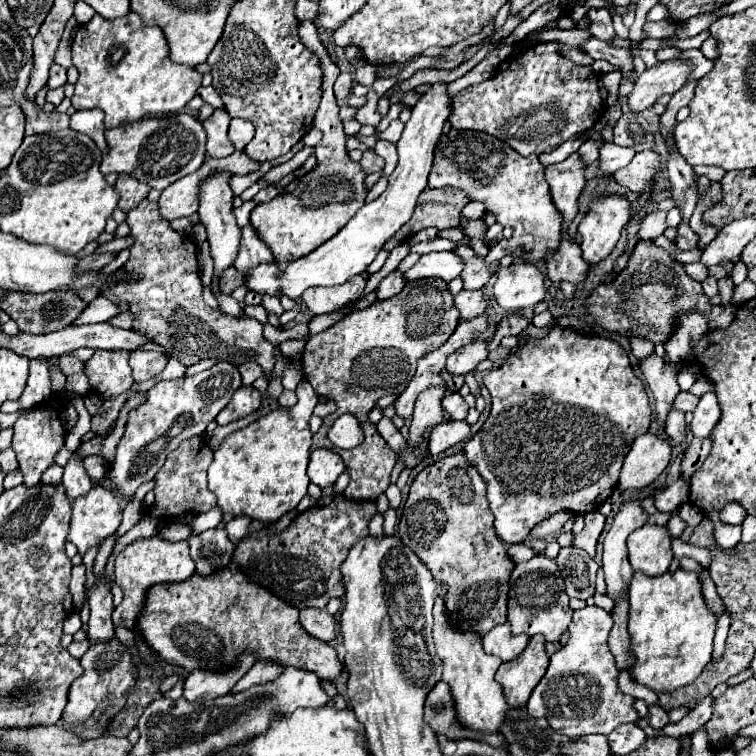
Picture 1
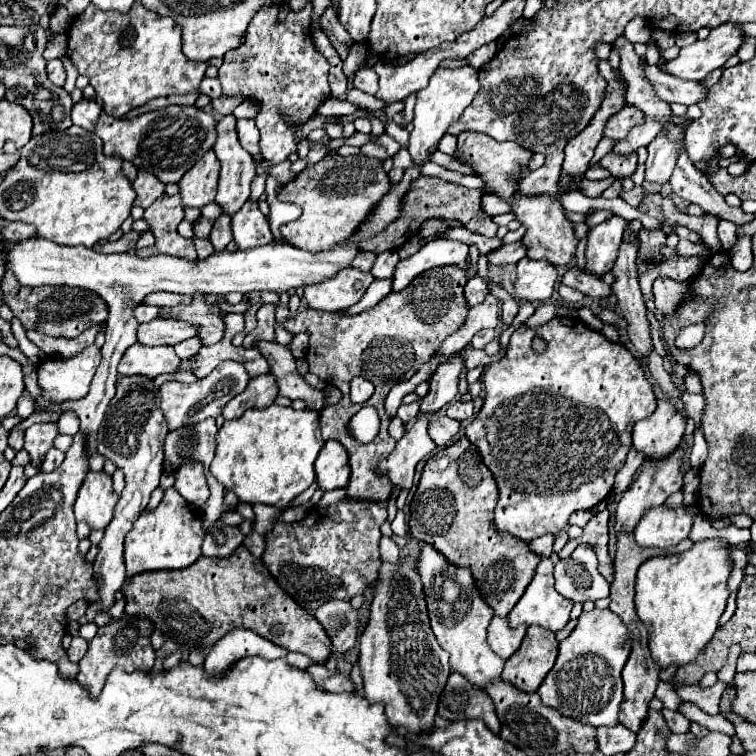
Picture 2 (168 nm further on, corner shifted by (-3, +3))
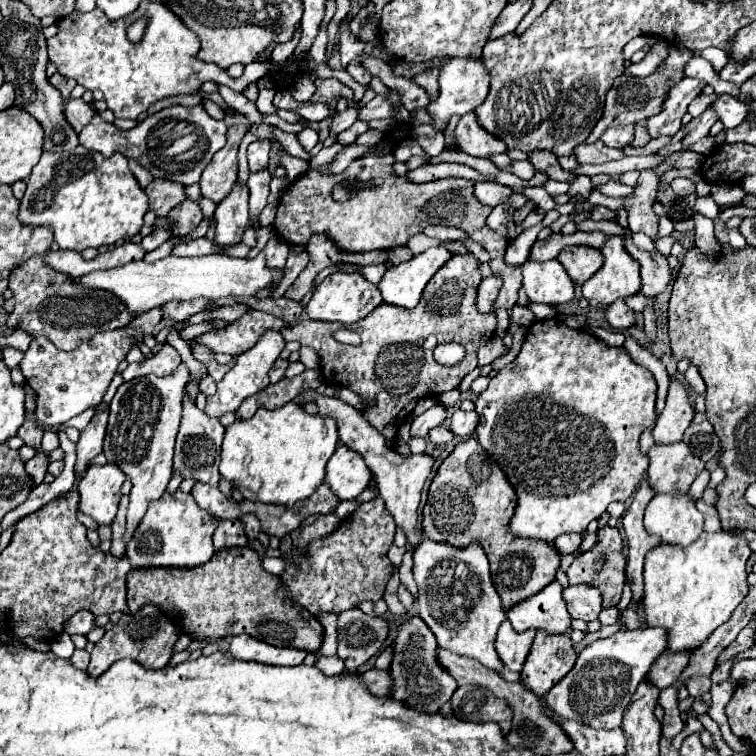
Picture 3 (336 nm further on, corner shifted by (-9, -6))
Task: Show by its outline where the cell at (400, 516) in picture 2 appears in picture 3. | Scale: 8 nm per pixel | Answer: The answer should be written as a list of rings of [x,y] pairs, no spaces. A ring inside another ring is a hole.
[[[424,540],[413,553],[414,578],[420,588],[420,618],[434,632],[440,648],[452,650],[480,660],[492,670],[500,670],[502,662],[494,650],[498,626],[506,620],[500,596],[490,578],[488,558],[480,544],[456,548],[450,544]]]

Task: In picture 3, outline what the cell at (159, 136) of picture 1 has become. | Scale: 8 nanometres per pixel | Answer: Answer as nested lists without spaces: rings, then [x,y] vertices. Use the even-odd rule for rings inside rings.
[[[170,106],[152,116],[146,116],[130,130],[118,130],[114,124],[104,122],[96,112],[94,118],[82,128],[78,138],[84,148],[100,152],[106,158],[114,152],[120,152],[126,158],[138,160],[146,170],[154,174],[154,178],[166,178],[188,186],[200,180],[200,174],[212,156],[226,144],[226,130],[228,126],[224,120],[210,118],[202,106]],[[174,148],[180,150],[174,152]]]

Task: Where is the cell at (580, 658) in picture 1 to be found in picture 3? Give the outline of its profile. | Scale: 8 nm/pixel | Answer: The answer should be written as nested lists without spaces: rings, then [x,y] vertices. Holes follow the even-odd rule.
[[[644,628],[616,632],[606,640],[596,640],[586,646],[576,660],[576,666],[556,682],[544,696],[546,704],[562,718],[584,722],[592,728],[612,728],[620,726],[622,714],[636,692],[638,684],[644,680],[652,664],[662,652],[668,650],[668,630],[666,628]]]

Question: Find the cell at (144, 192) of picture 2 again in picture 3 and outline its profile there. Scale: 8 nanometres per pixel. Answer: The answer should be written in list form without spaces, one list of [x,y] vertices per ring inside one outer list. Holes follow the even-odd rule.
[[[154,180],[146,186],[146,194],[150,198],[150,210],[156,212],[156,216],[164,218],[168,212],[186,200],[184,184],[170,182],[170,180]]]

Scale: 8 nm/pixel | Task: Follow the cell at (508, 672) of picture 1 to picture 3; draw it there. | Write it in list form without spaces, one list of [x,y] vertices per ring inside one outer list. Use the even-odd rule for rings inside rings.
[[[538,630],[524,670],[520,672],[522,682],[536,696],[544,696],[574,668],[576,658],[578,654],[574,652],[570,634],[548,634]]]

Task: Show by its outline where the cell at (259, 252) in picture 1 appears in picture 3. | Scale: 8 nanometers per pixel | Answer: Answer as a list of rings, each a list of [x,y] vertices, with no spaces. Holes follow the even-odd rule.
[[[268,168],[250,174],[248,180],[248,190],[250,190],[250,220],[258,222],[258,216],[262,212],[262,208],[266,206],[266,198],[268,198],[268,184],[270,184],[272,176],[268,172]]]

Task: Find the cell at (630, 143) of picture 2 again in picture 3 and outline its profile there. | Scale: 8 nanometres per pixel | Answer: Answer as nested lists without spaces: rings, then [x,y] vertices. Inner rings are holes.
[[[682,78],[670,92],[668,98],[664,100],[664,108],[660,114],[648,118],[644,122],[650,138],[660,138],[666,134],[676,134],[682,126],[682,116],[686,114],[686,108],[690,100],[694,100],[702,90],[706,82],[696,80],[696,78]]]

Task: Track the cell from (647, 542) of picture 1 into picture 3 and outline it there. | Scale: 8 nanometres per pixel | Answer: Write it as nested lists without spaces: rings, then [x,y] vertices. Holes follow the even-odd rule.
[[[688,492],[656,494],[646,506],[644,526],[662,542],[688,546],[702,532],[702,512]]]

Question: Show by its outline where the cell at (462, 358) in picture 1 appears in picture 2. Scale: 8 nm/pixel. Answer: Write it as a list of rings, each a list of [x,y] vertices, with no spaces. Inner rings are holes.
[[[462,351],[452,353],[444,363],[440,363],[432,375],[430,391],[424,397],[420,411],[432,413],[432,411],[442,409],[446,403],[452,403],[458,397],[458,379],[462,371],[466,371]]]

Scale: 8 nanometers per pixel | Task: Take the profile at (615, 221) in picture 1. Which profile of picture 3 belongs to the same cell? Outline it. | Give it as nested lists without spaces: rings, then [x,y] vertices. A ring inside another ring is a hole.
[[[610,236],[602,250],[604,266],[582,284],[584,298],[596,310],[604,310],[618,298],[624,300],[642,290],[640,266],[628,258],[622,240],[622,236]]]

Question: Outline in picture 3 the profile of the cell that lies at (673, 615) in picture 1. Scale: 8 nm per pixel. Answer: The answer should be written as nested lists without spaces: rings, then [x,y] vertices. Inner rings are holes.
[[[702,532],[696,542],[690,546],[670,546],[658,544],[648,552],[644,562],[644,608],[648,626],[668,628],[668,648],[670,650],[692,650],[698,648],[720,624],[724,624],[742,598],[748,594],[748,572],[746,562],[752,556],[746,538],[740,538],[736,532]]]

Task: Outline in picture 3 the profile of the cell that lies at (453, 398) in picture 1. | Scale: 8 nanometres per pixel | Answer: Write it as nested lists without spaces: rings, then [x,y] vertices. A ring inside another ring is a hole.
[[[456,410],[450,416],[450,430],[454,436],[458,438],[470,438],[476,432],[476,426],[480,422],[478,412],[464,412],[464,410]]]

